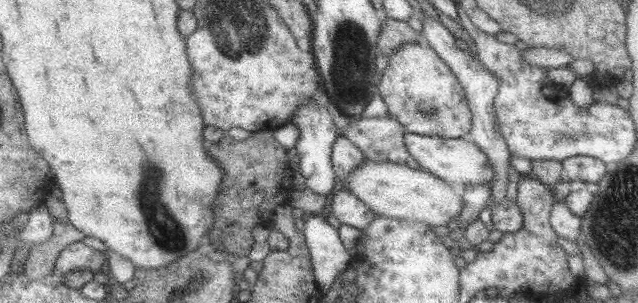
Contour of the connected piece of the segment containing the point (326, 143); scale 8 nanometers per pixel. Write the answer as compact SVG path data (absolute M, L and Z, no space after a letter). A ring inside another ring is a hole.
M311 101L295 111L290 123L297 125L299 134L301 134L299 141L295 143L295 151L301 161L299 172L305 177L306 189L311 189L311 191L324 196L335 193L340 188L340 180L334 173L331 155L333 143L338 137L338 127L335 125L331 113L320 102Z

